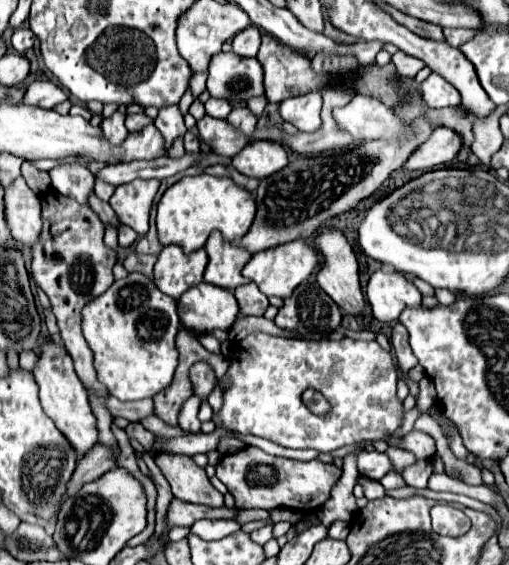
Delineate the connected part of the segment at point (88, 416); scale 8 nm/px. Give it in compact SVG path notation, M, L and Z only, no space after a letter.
M53 341L43 343L39 347L39 357L33 367L33 377L39 385L41 407L55 421L57 429L73 443L73 447L77 449L77 455L83 457L85 451L89 451L89 447L93 447L97 443L97 425L95 425L95 417L89 407L87 391L85 391L83 383L77 379L77 373L73 371L73 363L71 363L65 347L57 345Z

